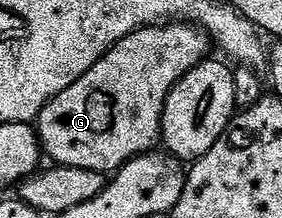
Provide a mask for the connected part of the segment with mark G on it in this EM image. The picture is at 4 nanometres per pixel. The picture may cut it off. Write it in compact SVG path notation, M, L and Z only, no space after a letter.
M159 23L147 25L130 33L120 43L113 45L105 55L72 87L60 91L40 111L36 132L40 149L56 165L80 167L84 171L113 174L141 153L151 152L159 144L162 112L174 84L211 56L212 42L205 29L189 23Z

